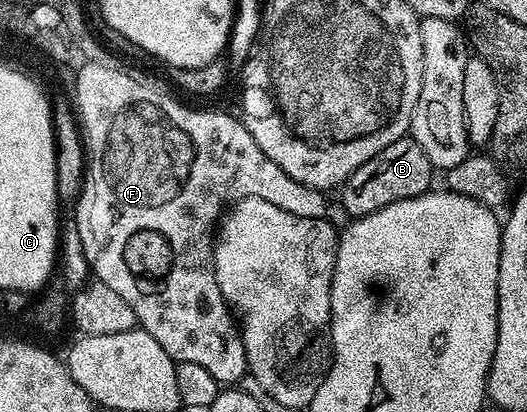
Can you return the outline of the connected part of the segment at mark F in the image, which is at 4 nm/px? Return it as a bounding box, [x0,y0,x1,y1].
[73,62,328,384]

